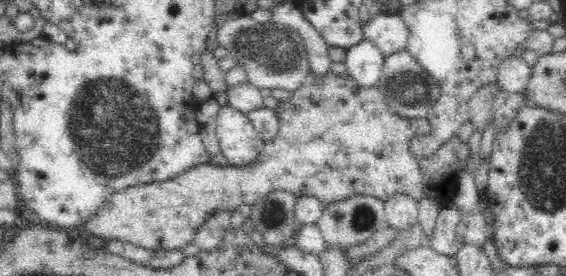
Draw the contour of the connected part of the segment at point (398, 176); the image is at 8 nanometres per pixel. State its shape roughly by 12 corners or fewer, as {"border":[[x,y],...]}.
{"border":[[310,75],[252,163],[122,189],[81,236],[183,249],[274,190],[452,204],[471,153],[377,86]]}

